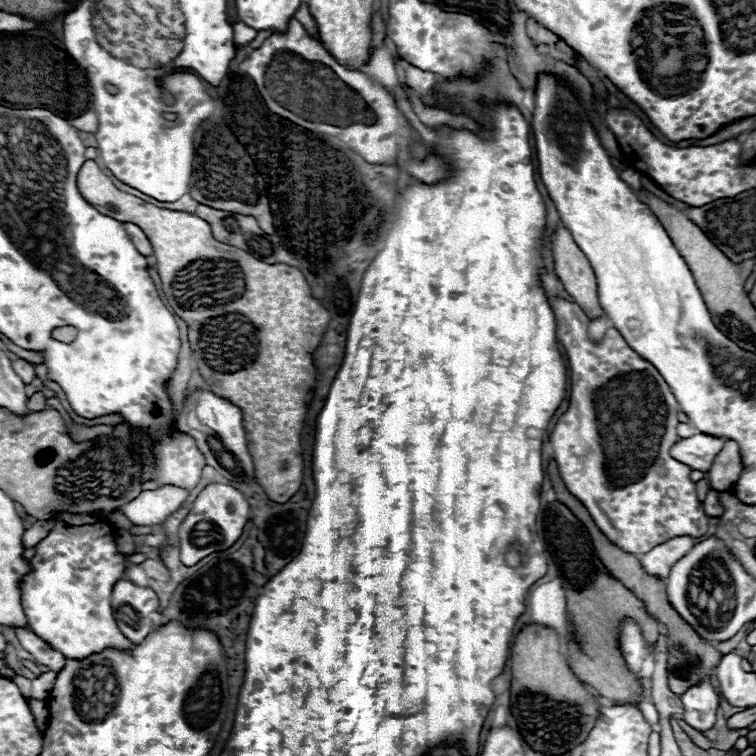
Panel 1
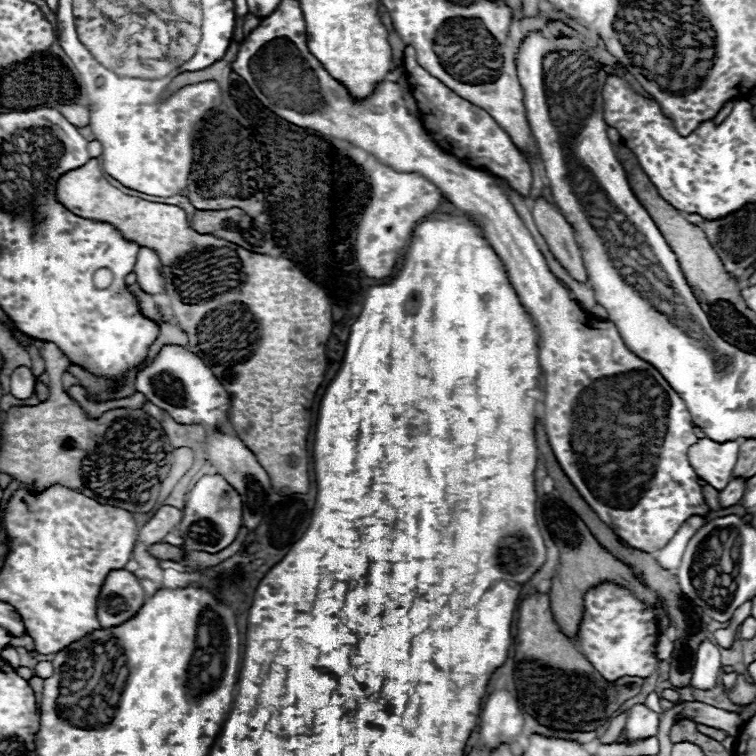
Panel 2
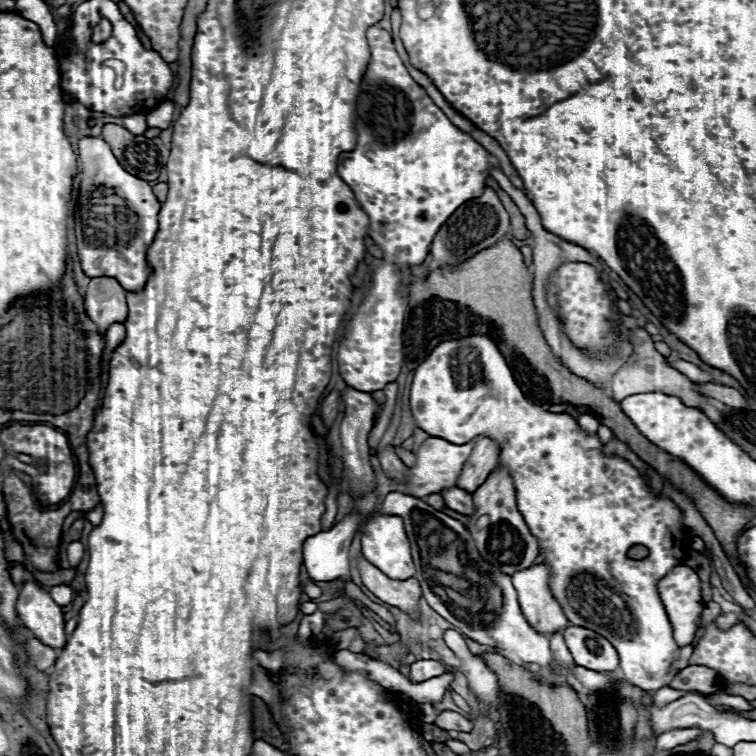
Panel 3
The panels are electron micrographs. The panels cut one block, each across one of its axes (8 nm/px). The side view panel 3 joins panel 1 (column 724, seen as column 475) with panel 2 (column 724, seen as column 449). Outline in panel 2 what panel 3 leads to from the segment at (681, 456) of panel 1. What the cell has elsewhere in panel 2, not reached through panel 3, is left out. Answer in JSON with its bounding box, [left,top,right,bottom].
[688,438,740,490]

